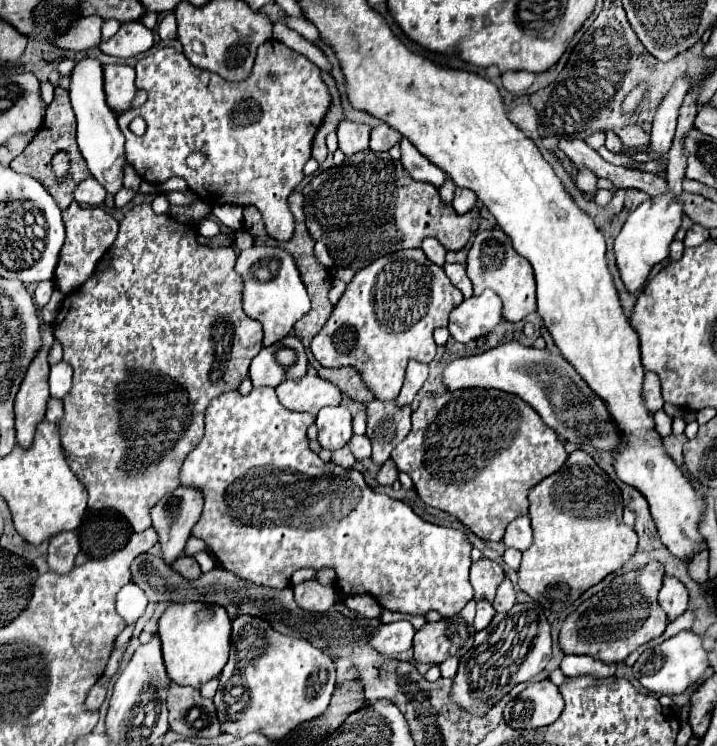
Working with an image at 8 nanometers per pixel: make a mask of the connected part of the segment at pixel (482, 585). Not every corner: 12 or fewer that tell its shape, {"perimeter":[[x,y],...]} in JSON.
{"perimeter":[[487,557],[471,565],[475,601],[493,601],[503,567]]}

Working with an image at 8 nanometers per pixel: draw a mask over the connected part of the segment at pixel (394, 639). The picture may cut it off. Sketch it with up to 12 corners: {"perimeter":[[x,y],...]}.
{"perimeter":[[409,621],[381,625],[367,645],[383,655],[411,649]]}

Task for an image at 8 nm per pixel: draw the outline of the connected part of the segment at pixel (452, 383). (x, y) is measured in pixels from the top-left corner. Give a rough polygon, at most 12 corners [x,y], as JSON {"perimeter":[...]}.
{"perimeter":[[509,341],[443,369],[515,393],[577,447],[615,451],[607,407],[557,351]]}

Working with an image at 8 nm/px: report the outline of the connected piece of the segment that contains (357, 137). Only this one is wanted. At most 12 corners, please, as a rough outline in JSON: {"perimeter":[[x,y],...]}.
{"perimeter":[[343,119],[339,149],[353,155],[369,149],[371,127]]}

